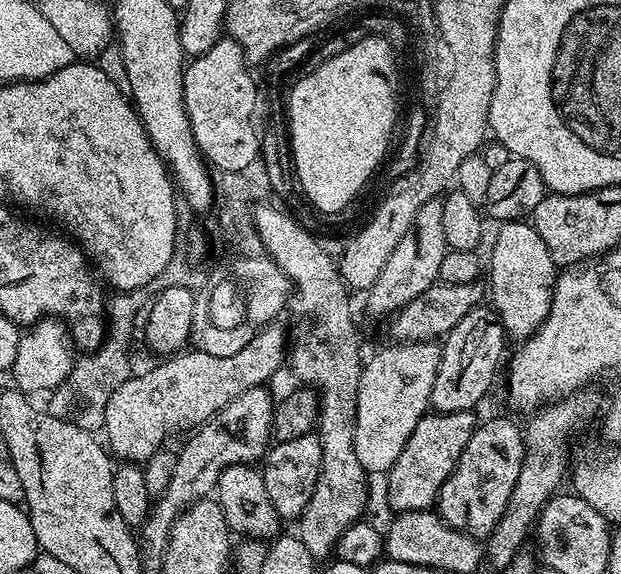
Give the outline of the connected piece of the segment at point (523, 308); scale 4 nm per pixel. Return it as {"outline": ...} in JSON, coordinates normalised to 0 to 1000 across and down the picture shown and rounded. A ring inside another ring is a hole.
{"outline":[[[826,383],[808,392],[810,397],[797,411],[797,427],[791,432],[791,460],[787,453],[787,474],[791,467],[791,502],[787,495],[787,523],[797,545],[810,564],[810,577],[818,587],[831,585],[831,594],[841,596],[860,582],[878,561],[878,554],[887,538],[887,521],[897,486],[897,462],[878,436],[878,422],[871,422],[871,408],[865,408],[862,392],[842,383]]]}

